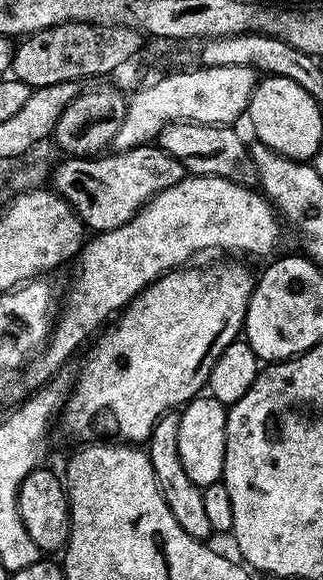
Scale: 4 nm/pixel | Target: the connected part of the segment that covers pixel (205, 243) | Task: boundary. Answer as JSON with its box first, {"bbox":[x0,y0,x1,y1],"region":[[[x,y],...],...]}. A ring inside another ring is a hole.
{"bbox":[17,175,283,394],"region":[[[185,175],[175,186],[163,190],[158,196],[153,196],[137,211],[135,218],[131,218],[131,222],[117,226],[115,230],[90,235],[86,239],[84,248],[75,257],[77,273],[69,284],[65,305],[62,308],[60,305],[59,315],[49,333],[49,339],[45,341],[44,349],[20,369],[21,381],[17,384],[18,390],[21,394],[28,394],[48,384],[64,369],[61,367],[76,354],[77,347],[89,335],[92,337],[106,321],[116,317],[147,285],[154,284],[159,277],[167,275],[168,272],[188,265],[192,261],[189,260],[192,256],[197,256],[200,252],[209,252],[214,248],[217,252],[234,252],[237,255],[234,257],[237,258],[269,258],[278,251],[276,248],[281,240],[281,228],[283,229],[283,224],[278,213],[260,191],[218,176]]]}

